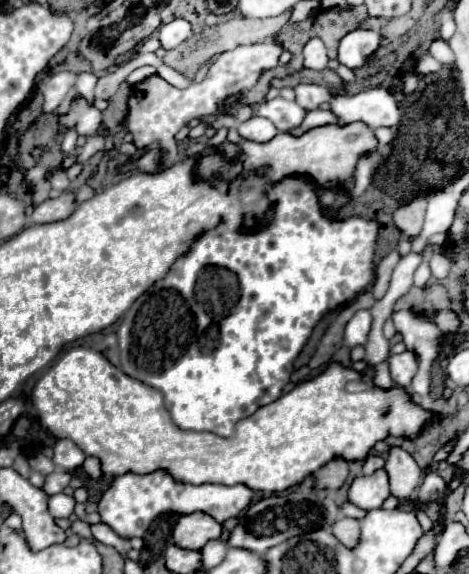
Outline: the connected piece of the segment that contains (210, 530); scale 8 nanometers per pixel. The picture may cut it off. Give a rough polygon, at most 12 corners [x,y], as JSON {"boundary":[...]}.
{"boundary":[[208,514],[182,516],[172,540],[202,550],[220,538],[222,526]]}

